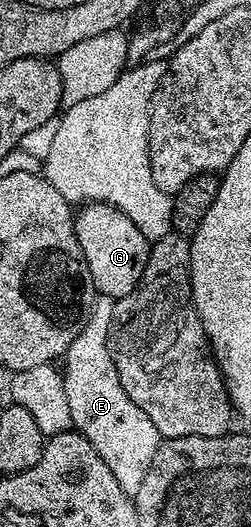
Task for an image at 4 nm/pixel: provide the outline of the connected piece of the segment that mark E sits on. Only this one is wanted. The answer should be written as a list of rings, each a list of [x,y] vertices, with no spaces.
[[[99,296],[97,300],[95,305],[93,302],[89,306],[86,326],[65,351],[64,391],[71,408],[73,428],[82,433],[84,439],[92,443],[96,455],[108,463],[108,471],[112,471],[116,483],[120,483],[120,491],[133,495],[140,491],[140,483],[144,483],[144,475],[148,475],[148,467],[152,467],[152,459],[164,438],[152,419],[128,399],[128,391],[124,391],[124,383],[120,383],[120,375],[116,375],[116,363],[110,354],[110,324],[115,298]]]

